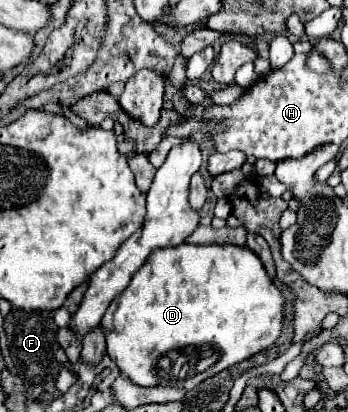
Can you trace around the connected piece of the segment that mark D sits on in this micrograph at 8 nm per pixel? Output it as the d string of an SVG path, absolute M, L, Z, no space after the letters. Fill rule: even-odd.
M180 244L180 246L170 246L170 248L160 248L158 252L154 252L154 256L150 256L150 260L146 260L146 264L134 272L128 288L112 300L112 304L108 306L100 326L104 330L104 338L108 344L106 354L112 358L112 362L120 368L120 372L124 376L128 376L134 384L138 386L174 386L174 388L184 388L184 390L192 390L196 388L200 382L204 382L206 378L262 352L268 350L276 338L280 336L282 330L282 320L284 320L284 296L282 292L274 286L274 282L270 280L270 276L266 276L266 270L262 266L262 262L258 260L258 256L254 252L250 252L246 246L232 246L232 244L202 244L202 246L194 246L194 244ZM170 360L170 368L160 368L158 364Z

